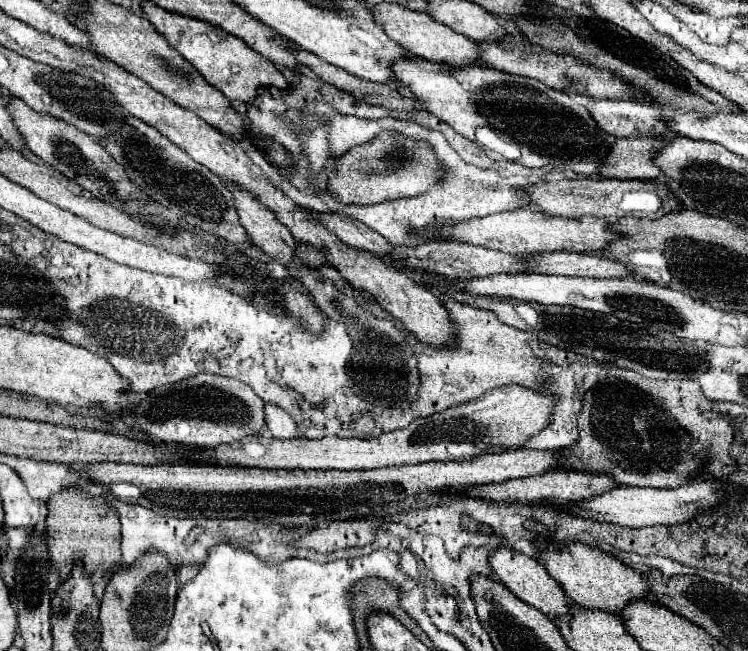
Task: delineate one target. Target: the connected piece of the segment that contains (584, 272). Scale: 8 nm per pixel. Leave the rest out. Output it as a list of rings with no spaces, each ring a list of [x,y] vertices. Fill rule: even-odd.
[[[555,252],[549,256],[535,256],[541,260],[537,272],[563,274],[563,276],[585,276],[585,278],[627,278],[631,272],[625,264],[615,262],[597,254],[575,254],[575,252]]]

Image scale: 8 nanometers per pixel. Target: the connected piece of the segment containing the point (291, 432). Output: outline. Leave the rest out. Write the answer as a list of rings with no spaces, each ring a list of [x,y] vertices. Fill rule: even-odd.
[[[267,404],[265,406],[265,418],[267,418],[267,428],[271,430],[273,438],[279,438],[279,440],[299,438],[297,426],[295,426],[293,418],[283,408]]]

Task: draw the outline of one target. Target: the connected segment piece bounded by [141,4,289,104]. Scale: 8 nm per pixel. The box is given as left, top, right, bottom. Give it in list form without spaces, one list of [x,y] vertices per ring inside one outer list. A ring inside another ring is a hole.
[[[141,4],[141,8],[145,18],[157,28],[157,32],[165,36],[165,40],[169,40],[169,46],[177,48],[177,52],[181,52],[181,56],[185,56],[201,72],[201,76],[205,76],[205,80],[217,90],[221,90],[231,102],[237,100],[243,104],[251,104],[257,96],[257,88],[289,88],[287,78],[275,68],[275,64],[253,52],[237,36],[229,36],[221,32],[221,28],[215,28],[207,22],[199,22],[195,18],[187,18],[181,14],[173,16],[173,12],[157,8],[157,4]]]

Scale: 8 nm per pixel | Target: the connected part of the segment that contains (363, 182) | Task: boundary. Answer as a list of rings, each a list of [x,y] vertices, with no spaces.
[[[381,132],[373,142],[355,146],[339,158],[329,178],[329,190],[337,200],[349,204],[377,204],[401,196],[417,196],[429,190],[429,184],[441,176],[441,166],[425,142],[411,142],[393,132]]]

